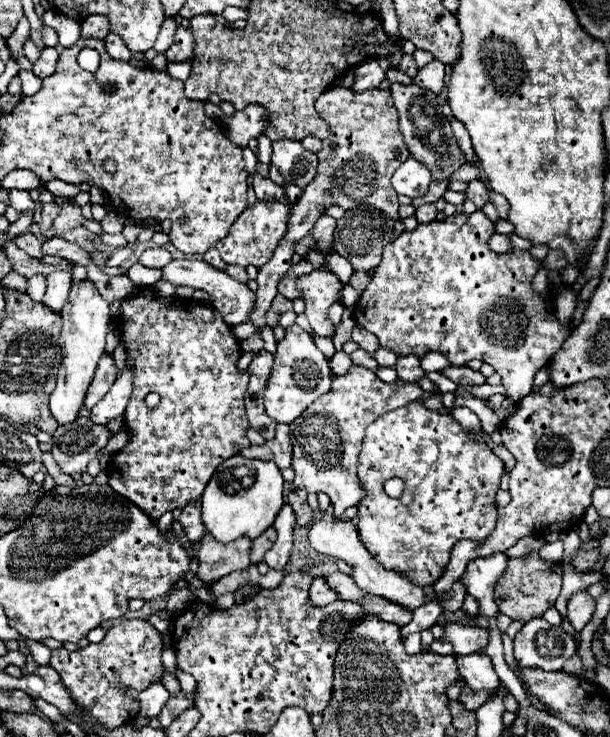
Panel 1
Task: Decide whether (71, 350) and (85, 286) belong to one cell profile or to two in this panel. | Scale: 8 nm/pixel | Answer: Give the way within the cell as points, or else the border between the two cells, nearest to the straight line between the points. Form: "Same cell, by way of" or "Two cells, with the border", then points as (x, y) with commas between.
Same cell, by way of (85, 318)

